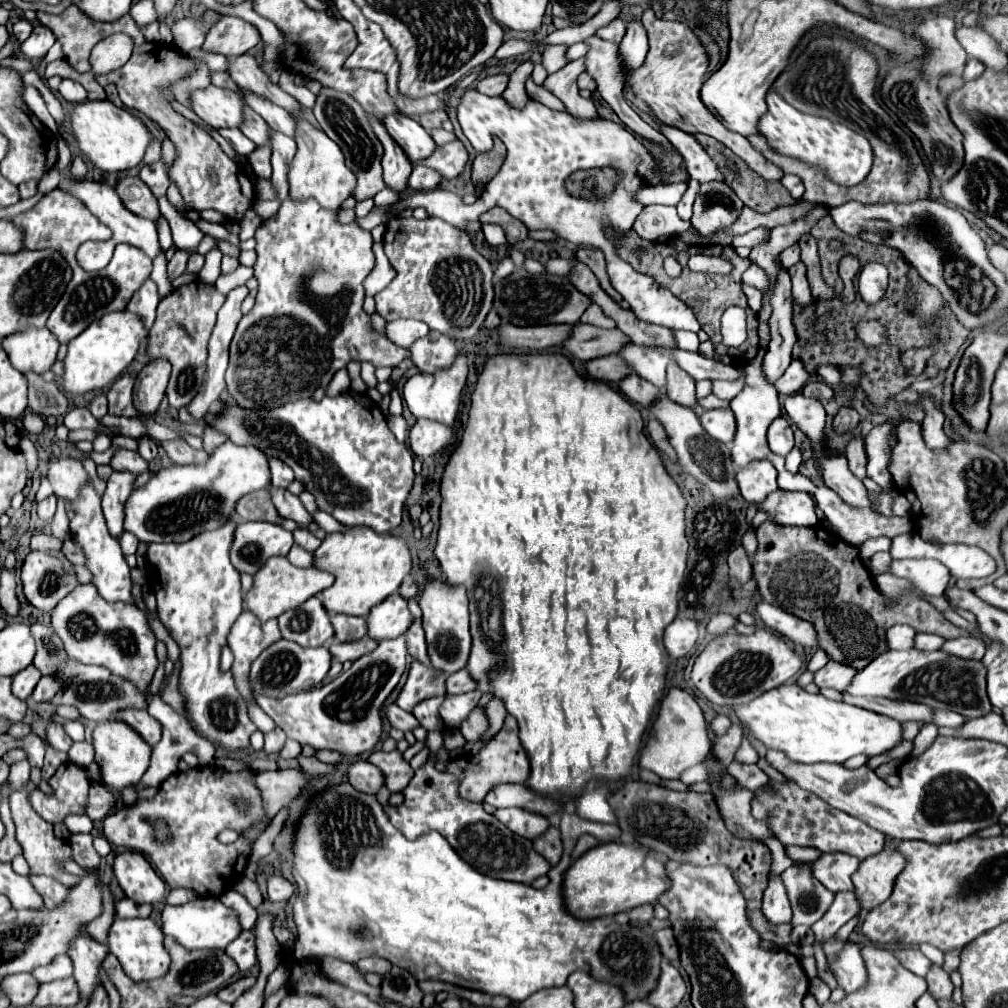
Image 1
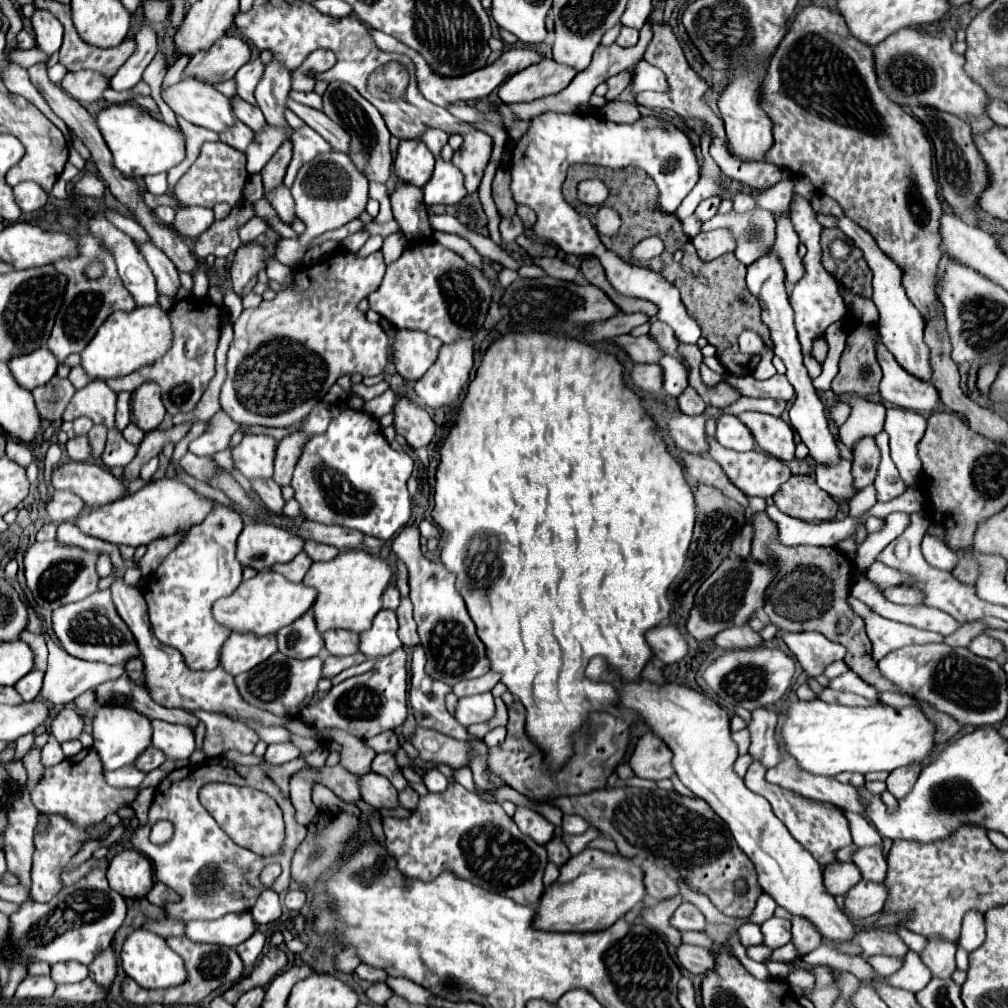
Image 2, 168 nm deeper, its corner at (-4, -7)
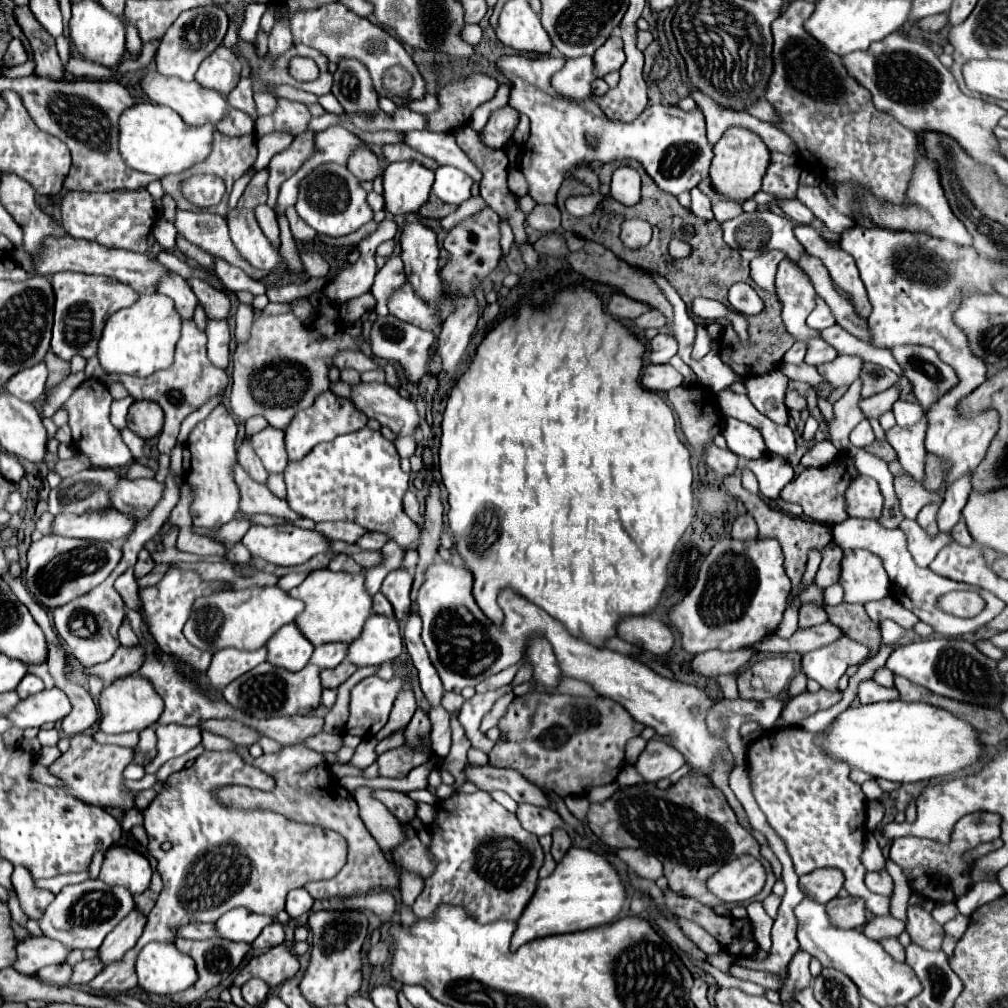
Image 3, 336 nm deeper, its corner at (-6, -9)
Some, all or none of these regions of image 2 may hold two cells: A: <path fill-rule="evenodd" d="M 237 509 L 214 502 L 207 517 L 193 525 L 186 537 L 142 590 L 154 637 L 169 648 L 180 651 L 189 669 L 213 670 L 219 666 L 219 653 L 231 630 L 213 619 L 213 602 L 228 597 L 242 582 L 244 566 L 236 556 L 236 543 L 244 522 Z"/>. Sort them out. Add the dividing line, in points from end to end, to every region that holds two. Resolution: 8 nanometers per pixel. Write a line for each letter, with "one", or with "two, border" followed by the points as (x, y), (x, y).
A: one

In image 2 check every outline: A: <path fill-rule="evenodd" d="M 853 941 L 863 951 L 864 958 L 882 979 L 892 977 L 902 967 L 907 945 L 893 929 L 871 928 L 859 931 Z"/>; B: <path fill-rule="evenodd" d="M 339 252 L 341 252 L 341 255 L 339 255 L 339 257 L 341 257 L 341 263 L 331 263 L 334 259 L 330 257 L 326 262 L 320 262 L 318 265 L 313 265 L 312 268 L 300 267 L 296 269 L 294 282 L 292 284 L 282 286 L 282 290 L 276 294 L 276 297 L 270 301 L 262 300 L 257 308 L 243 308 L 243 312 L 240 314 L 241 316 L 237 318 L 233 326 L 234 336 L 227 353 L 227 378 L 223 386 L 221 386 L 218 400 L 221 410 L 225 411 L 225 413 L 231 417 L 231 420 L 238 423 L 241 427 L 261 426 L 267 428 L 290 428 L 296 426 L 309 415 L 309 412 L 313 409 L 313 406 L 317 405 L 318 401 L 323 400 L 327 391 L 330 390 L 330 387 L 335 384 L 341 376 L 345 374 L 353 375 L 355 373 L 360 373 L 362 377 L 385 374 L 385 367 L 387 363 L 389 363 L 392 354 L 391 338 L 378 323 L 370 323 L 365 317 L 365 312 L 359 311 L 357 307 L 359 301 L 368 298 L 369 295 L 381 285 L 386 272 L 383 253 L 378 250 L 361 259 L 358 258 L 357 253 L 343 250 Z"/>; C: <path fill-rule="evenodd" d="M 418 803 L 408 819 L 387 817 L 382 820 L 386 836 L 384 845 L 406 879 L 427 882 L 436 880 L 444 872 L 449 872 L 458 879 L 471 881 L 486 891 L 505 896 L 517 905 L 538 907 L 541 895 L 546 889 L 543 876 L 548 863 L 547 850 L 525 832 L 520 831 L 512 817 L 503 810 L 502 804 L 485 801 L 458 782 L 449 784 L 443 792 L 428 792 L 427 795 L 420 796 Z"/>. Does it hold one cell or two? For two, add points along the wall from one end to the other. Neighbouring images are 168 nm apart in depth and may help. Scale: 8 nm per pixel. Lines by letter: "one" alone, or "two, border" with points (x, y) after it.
A: two, border (866, 958), (875, 954), (886, 954), (899, 956), (903, 960)
B: one
C: one

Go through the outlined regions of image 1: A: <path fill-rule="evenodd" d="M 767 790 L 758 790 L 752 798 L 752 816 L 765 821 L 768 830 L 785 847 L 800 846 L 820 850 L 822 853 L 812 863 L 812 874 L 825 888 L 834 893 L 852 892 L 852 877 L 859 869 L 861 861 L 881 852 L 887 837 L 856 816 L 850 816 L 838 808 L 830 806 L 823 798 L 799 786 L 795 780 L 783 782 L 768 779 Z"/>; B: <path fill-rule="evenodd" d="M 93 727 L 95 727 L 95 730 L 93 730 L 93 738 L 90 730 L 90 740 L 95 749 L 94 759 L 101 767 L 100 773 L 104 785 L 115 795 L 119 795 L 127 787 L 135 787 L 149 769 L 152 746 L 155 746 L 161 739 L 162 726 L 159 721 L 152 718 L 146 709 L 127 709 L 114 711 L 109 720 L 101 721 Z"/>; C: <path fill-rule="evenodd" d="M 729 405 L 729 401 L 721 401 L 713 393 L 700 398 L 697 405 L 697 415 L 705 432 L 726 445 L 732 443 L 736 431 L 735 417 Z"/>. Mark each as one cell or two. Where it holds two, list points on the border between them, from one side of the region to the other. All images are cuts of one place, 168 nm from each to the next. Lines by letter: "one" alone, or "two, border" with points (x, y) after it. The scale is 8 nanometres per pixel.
A: two, border (822, 853), (842, 851), (854, 855), (861, 860)
B: two, border (109, 720), (124, 722), (151, 747)
C: two, border (728, 407), (702, 408), (699, 410)

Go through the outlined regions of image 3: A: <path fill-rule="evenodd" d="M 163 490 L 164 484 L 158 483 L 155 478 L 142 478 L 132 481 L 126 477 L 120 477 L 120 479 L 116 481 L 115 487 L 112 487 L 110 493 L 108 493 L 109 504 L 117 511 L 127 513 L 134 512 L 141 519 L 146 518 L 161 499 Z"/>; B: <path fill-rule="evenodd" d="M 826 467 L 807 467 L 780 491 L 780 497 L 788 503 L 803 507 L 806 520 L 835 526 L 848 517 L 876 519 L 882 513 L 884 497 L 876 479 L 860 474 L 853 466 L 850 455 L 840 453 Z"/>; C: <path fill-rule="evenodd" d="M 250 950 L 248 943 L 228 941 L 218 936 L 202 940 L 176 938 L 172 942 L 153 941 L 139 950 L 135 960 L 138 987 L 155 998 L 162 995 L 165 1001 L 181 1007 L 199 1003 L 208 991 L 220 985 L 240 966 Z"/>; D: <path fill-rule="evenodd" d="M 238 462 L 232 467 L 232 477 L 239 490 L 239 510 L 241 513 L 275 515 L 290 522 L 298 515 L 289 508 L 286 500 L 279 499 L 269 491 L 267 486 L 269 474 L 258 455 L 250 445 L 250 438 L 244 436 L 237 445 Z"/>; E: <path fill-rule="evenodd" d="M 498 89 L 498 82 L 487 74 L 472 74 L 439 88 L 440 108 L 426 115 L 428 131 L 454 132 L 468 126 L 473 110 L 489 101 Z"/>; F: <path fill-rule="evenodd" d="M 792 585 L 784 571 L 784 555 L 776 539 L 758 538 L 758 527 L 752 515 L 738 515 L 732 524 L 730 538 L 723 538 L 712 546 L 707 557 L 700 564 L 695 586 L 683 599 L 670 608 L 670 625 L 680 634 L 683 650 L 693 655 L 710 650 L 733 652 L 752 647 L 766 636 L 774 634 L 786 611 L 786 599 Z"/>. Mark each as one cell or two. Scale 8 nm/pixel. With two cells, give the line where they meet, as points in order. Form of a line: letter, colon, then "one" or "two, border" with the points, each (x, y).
A: one
B: two, border (860, 474), (853, 478), (844, 490), (844, 507), (849, 516)
C: two, border (173, 941), (194, 963), (197, 978), (186, 989), (163, 997)
D: two, border (236, 463), (257, 482), (265, 486)
E: one
F: two, border (730, 538), (745, 541), (758, 538)

